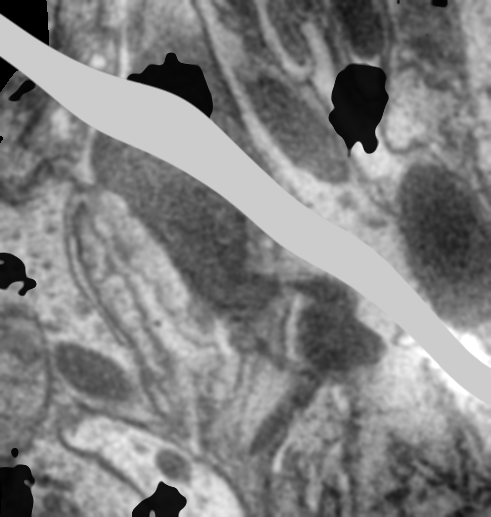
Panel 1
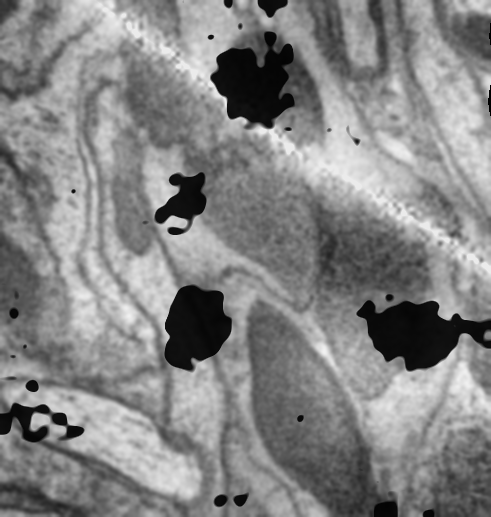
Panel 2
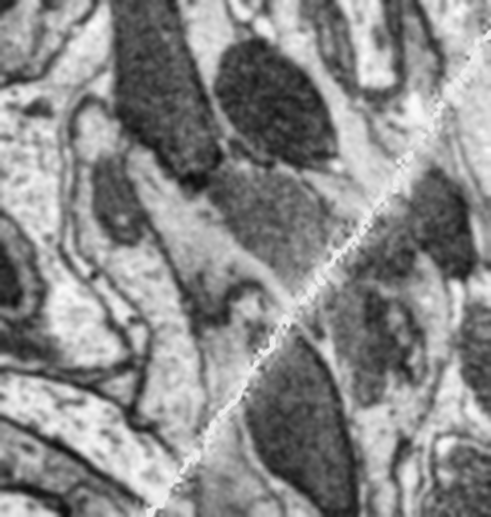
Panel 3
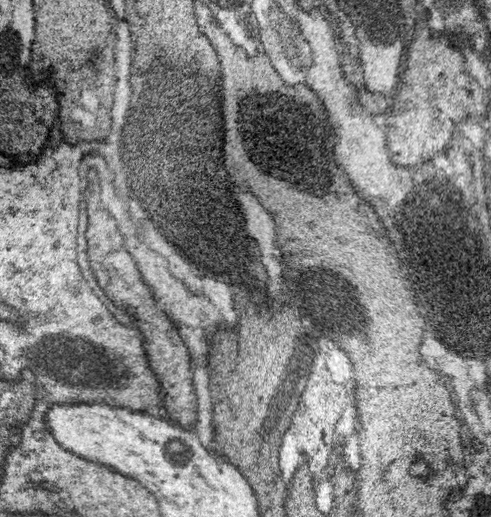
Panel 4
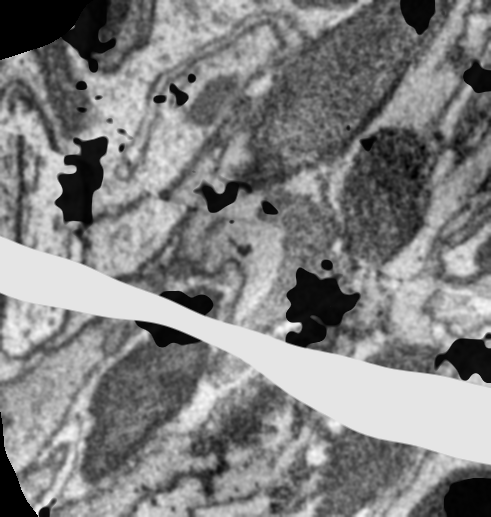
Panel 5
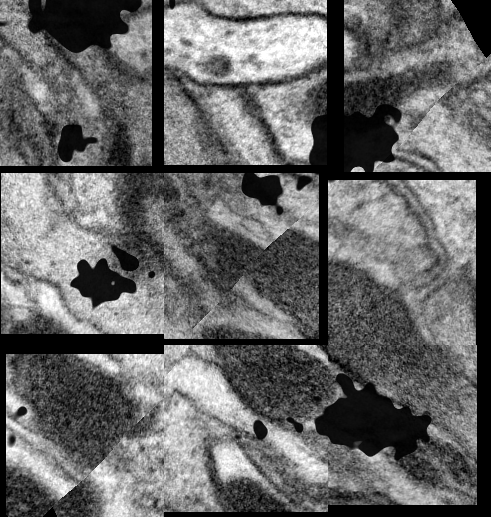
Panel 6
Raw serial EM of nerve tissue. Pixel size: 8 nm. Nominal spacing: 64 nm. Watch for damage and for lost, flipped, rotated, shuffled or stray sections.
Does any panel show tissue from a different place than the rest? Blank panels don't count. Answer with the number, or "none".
none

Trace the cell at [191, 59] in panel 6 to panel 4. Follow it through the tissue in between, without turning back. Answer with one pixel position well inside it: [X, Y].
[197, 489]

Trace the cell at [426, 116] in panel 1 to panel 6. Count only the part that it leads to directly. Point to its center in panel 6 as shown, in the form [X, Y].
[180, 439]

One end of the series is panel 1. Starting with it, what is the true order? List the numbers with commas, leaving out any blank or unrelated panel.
1, 4, 6, 5, 3, 2

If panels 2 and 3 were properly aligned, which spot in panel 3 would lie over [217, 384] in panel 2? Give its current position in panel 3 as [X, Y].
[200, 389]

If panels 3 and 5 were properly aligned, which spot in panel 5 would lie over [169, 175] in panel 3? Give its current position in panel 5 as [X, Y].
[277, 123]

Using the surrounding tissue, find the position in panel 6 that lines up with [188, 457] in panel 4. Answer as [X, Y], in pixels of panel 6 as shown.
[201, 64]

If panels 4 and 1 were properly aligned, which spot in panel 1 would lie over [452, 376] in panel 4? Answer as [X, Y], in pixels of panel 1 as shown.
[458, 394]

